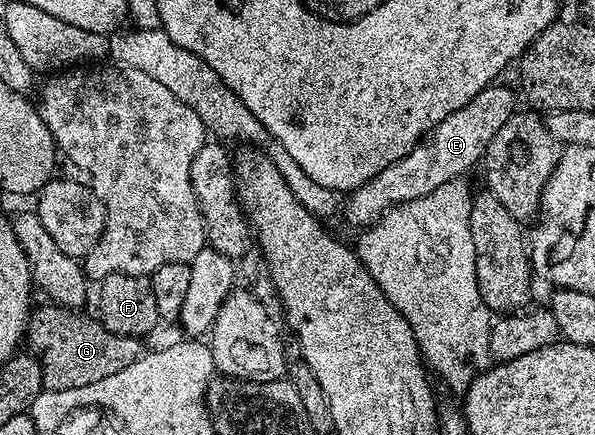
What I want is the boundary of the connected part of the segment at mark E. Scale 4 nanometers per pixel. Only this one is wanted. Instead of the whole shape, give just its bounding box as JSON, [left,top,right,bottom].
[343,87,518,229]

